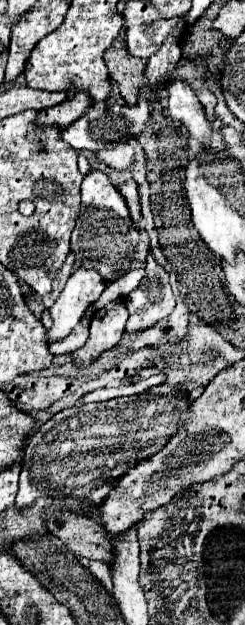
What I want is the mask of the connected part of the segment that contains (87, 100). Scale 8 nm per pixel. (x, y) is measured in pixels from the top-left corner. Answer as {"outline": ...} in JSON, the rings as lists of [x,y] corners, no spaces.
{"outline":[[[80,90],[72,100],[66,100],[62,104],[58,104],[58,106],[52,106],[48,110],[38,112],[38,124],[42,124],[42,126],[58,124],[58,126],[66,128],[70,122],[82,118],[82,114],[86,114],[86,110],[90,106],[92,106],[90,94]]]}

